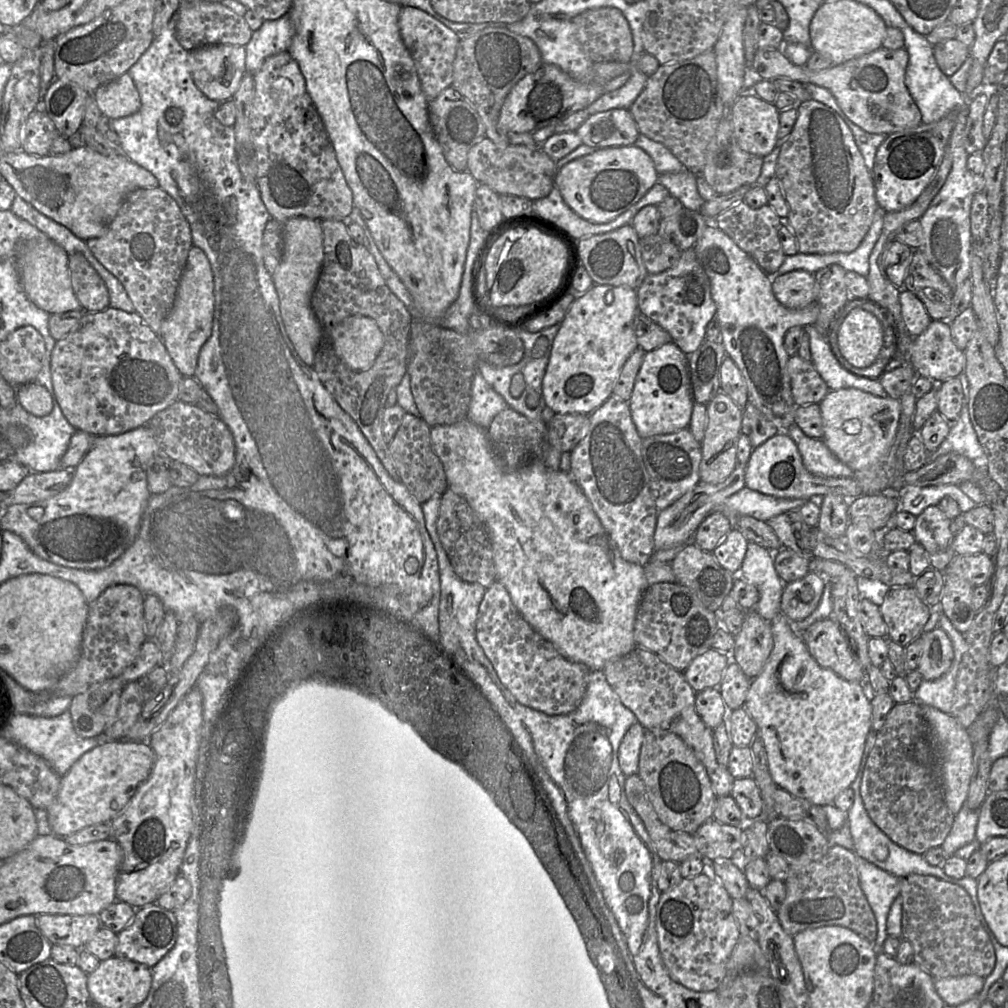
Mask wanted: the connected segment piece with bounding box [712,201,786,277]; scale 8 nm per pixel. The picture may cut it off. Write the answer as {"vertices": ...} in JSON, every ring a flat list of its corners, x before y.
{"vertices":[[741,201,720,213,712,221,737,246,749,254,766,274,773,277,776,275,786,257,779,238,779,229,782,220,769,204,754,209,748,206,745,201]]}

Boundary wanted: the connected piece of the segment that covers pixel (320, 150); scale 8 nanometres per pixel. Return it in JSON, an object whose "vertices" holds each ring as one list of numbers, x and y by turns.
{"vertices":[[288,51,267,58,254,74,254,98,250,129,257,156,257,187,271,218,284,224,293,217,343,221,353,208,352,191,348,187,335,150,322,120,307,92,297,62]]}

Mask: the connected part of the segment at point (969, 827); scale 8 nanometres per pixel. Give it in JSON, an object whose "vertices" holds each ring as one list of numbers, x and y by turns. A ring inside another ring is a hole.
{"vertices":[[962,806,955,815,952,828,941,845,945,859,954,856,958,849,976,839,978,817,979,811]]}

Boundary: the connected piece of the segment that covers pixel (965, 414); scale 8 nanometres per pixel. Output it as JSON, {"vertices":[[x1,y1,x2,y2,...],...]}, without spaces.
{"vertices":[[964,373,957,378,962,378,962,387,964,392,961,413,959,418,955,422,951,423,949,434,937,451,928,455,928,463,935,461,940,456,954,452,970,459,977,470,986,470,988,459,979,443,969,416,968,381]]}

